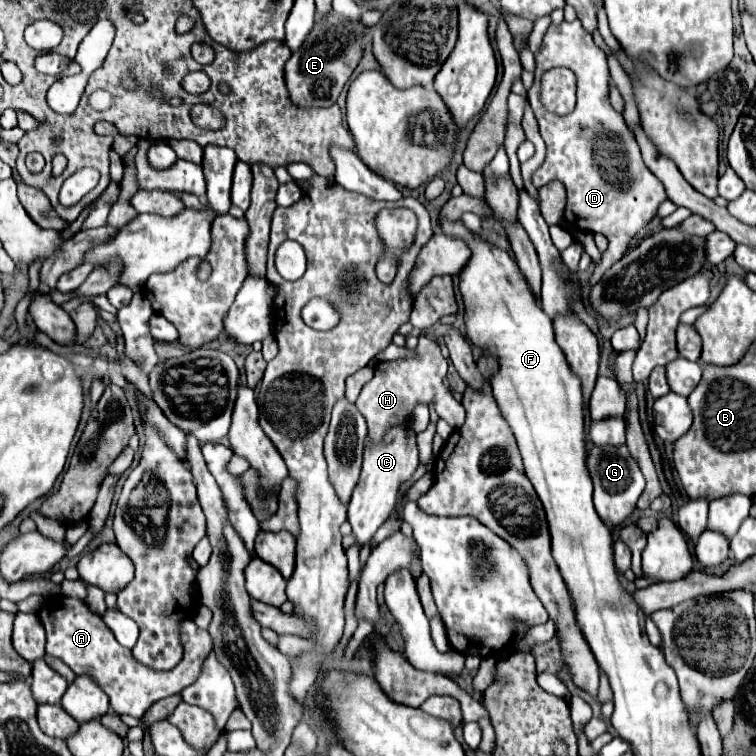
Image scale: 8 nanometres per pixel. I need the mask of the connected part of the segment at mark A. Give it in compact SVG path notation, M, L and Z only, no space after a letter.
M54 595L44 601L44 605L38 611L38 617L46 629L46 655L54 655L62 659L76 675L90 675L98 681L102 691L110 697L110 705L118 715L130 715L136 719L142 719L146 711L160 701L162 697L170 697L174 693L180 693L184 687L192 685L198 675L204 657L210 653L212 639L208 631L198 629L192 619L182 623L180 627L180 639L184 643L184 657L182 661L170 669L170 671L154 671L150 667L140 665L130 649L120 647L116 643L112 631L104 627L104 621L100 615L92 613L88 605L82 599Z

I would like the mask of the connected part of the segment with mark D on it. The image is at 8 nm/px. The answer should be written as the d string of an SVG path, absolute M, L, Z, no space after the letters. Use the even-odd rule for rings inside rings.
M580 21L550 25L544 37L544 47L536 55L534 85L528 91L528 101L546 143L546 159L532 173L532 185L542 187L554 179L562 181L568 191L564 213L566 223L580 231L604 233L608 239L608 249L596 263L590 285L598 283L606 269L628 253L632 237L654 219L658 205L666 199L662 183L644 165L634 135L626 127L622 115L612 109L608 95L610 71L604 49L594 43L592 35L584 31ZM552 67L568 67L576 73L578 103L570 115L554 115L540 103L540 79Z

